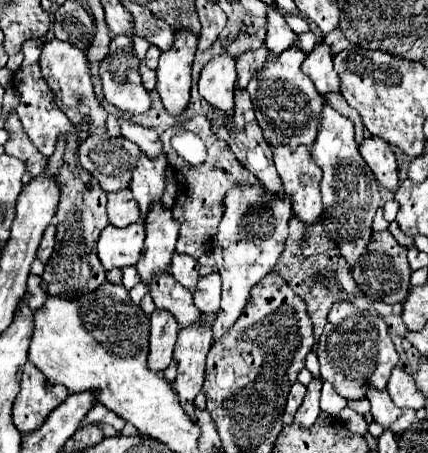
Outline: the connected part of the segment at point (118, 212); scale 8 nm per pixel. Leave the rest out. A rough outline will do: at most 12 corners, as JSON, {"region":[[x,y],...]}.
{"region":[[129,189],[109,193],[107,213],[113,217],[141,217]]}

